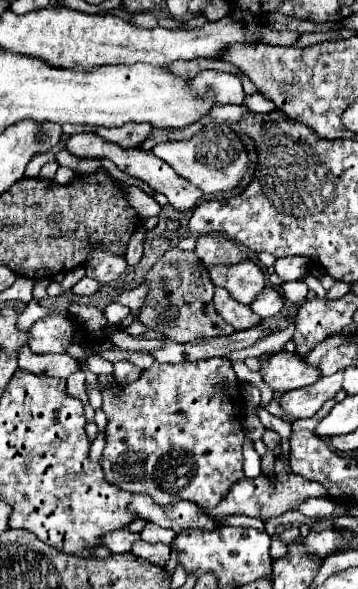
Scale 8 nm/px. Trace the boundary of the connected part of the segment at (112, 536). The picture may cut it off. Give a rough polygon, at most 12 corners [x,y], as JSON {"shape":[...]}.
{"shape":[[123,528],[101,536],[113,554],[129,552],[139,534]]}

